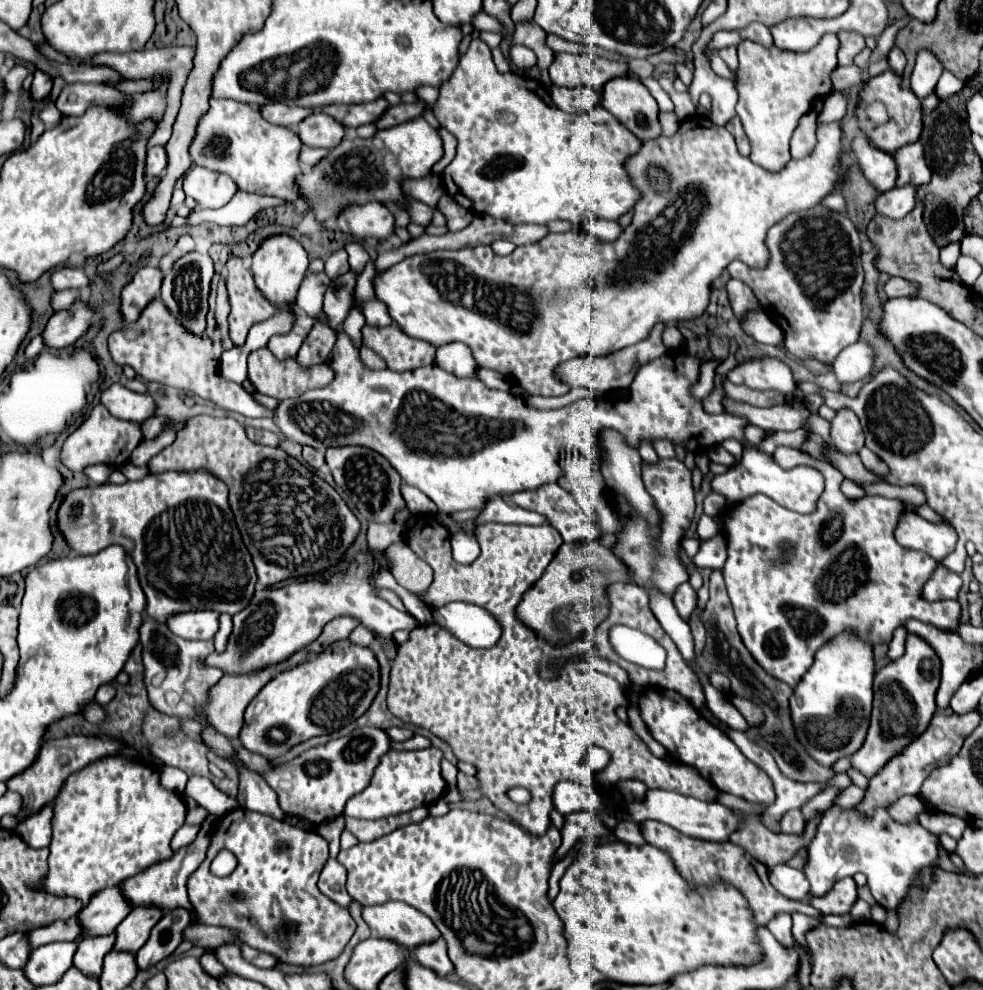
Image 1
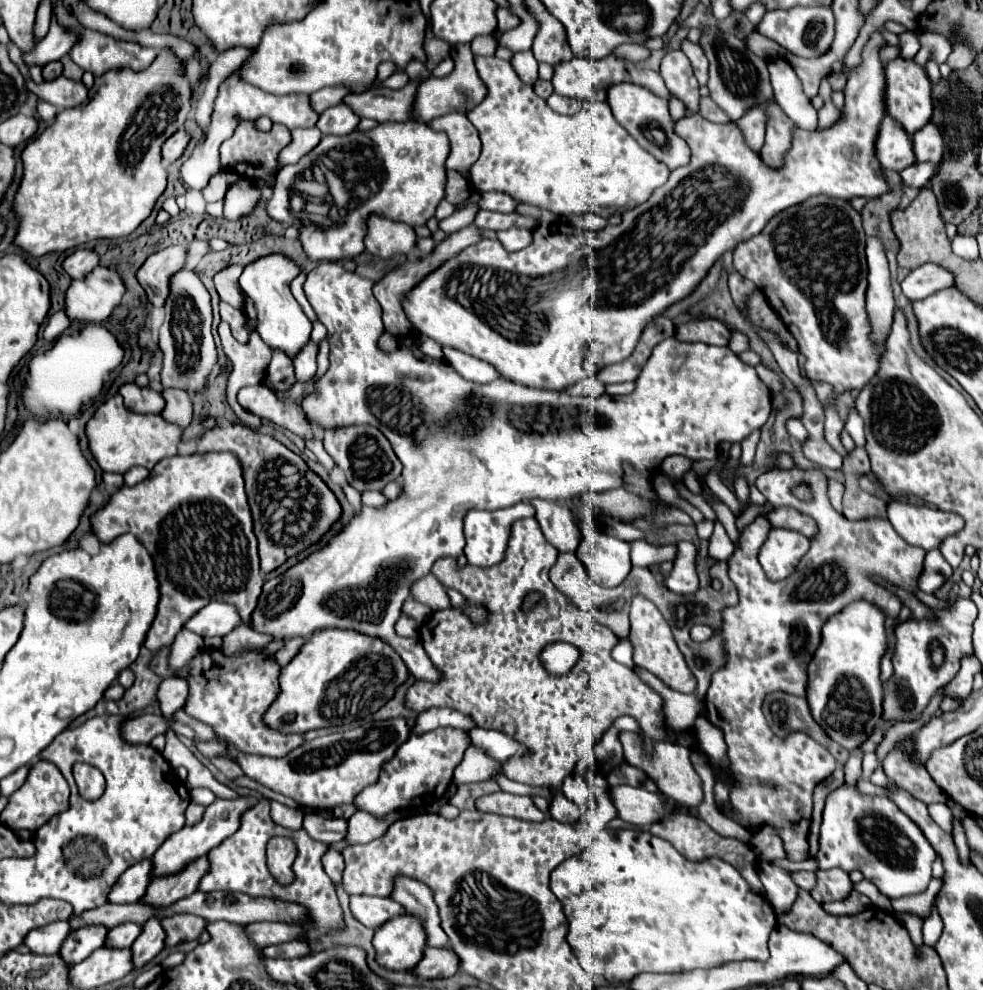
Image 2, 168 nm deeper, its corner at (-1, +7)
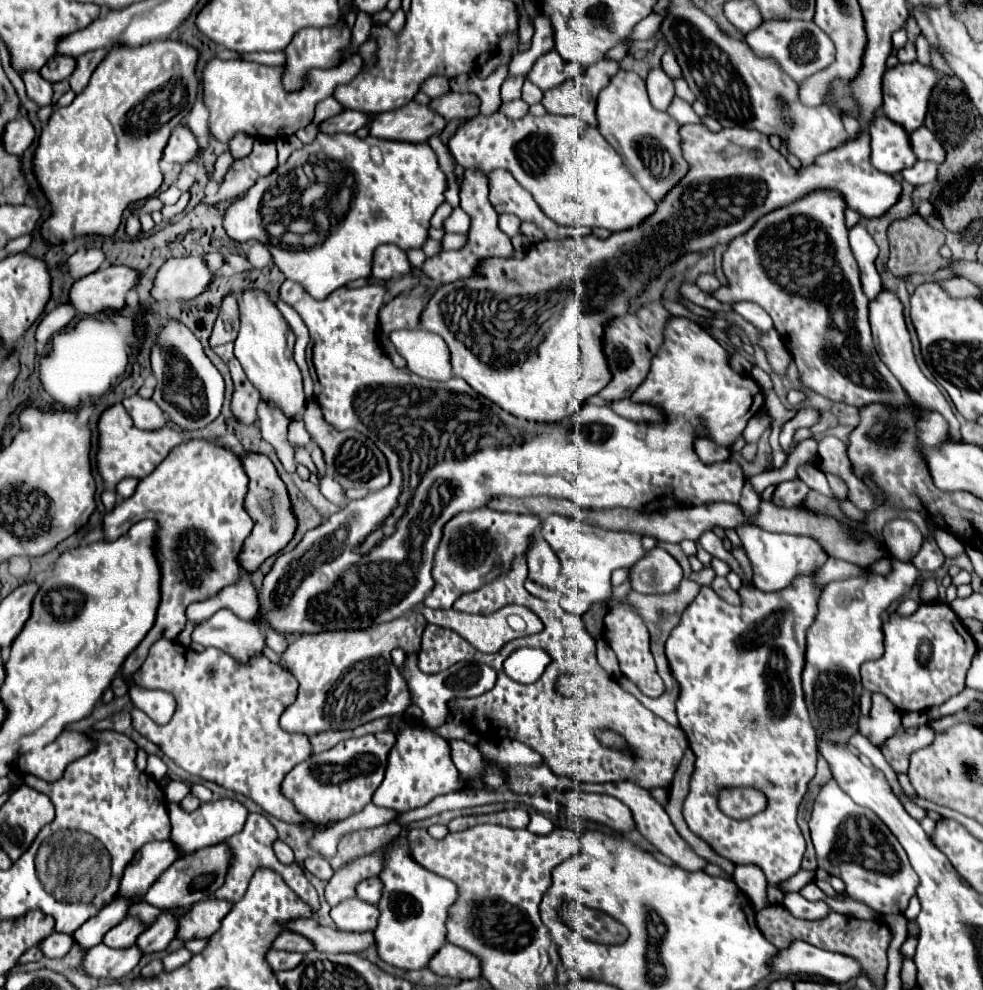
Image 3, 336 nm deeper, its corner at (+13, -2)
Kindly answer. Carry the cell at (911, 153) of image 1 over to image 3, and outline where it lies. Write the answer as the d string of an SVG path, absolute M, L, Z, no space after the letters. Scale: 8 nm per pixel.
M920 126L910 134L910 144L918 160L930 160L936 164L944 160L944 148L940 146L940 140L926 126Z

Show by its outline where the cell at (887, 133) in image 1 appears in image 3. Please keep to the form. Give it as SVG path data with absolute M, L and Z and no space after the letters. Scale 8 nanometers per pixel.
M918 62L914 64L898 64L890 70L884 72L884 78L882 78L882 94L884 94L884 114L900 124L906 132L912 132L916 128L922 126L924 122L924 116L926 116L926 110L928 110L928 96L930 96L930 90L932 86L936 84L936 74L932 72L932 68L926 68Z

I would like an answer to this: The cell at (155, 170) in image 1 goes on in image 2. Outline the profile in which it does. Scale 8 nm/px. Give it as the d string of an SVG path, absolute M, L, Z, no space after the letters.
M186 131L174 133L174 135L170 137L170 141L166 141L166 143L162 145L162 157L164 157L166 161L174 163L174 161L184 153L188 141L190 141L190 135L188 135Z

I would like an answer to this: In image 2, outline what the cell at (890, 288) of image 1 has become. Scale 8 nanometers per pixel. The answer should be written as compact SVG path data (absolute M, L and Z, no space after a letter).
M924 263L922 267L910 271L910 275L902 281L902 291L908 299L916 301L952 285L954 285L954 275L948 269L936 263Z

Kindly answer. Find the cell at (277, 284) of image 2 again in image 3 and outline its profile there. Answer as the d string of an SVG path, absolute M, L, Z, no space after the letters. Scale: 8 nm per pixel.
M242 290L236 302L240 310L240 332L234 342L234 356L240 360L250 382L260 390L260 396L282 408L288 418L294 418L304 408L302 374L298 364L294 362L296 336L264 290Z

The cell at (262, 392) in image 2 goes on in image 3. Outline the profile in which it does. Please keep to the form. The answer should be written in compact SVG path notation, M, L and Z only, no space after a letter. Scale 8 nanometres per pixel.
M294 446L295 460L298 464L306 464L306 467L310 470L311 474L315 474L317 476L317 469L312 461L311 454L306 450L306 448L302 448L302 446Z

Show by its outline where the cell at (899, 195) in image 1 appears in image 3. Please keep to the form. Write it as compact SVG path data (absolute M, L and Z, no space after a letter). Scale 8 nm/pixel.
M916 162L912 168L904 168L900 174L906 182L910 182L914 186L922 186L922 184L928 184L928 182L936 180L938 164L934 164L934 162Z

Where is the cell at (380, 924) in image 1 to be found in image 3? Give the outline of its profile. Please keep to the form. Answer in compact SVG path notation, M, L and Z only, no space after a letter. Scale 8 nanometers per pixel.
M350 898L340 902L330 912L336 926L344 932L372 932L376 928L380 910L360 898Z

